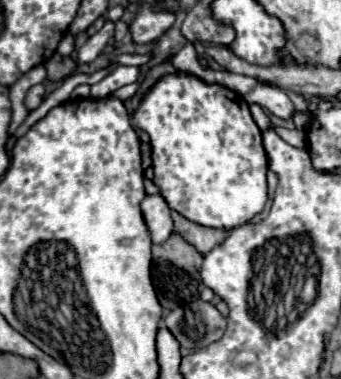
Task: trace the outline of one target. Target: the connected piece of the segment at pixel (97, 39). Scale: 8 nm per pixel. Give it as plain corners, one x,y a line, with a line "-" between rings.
105,21
105,25
93,35
87,39
87,43
79,49
79,63
91,63
93,59
99,57
99,53
103,51
103,47
107,45
107,41
113,37
113,31
115,31
115,23
113,21

